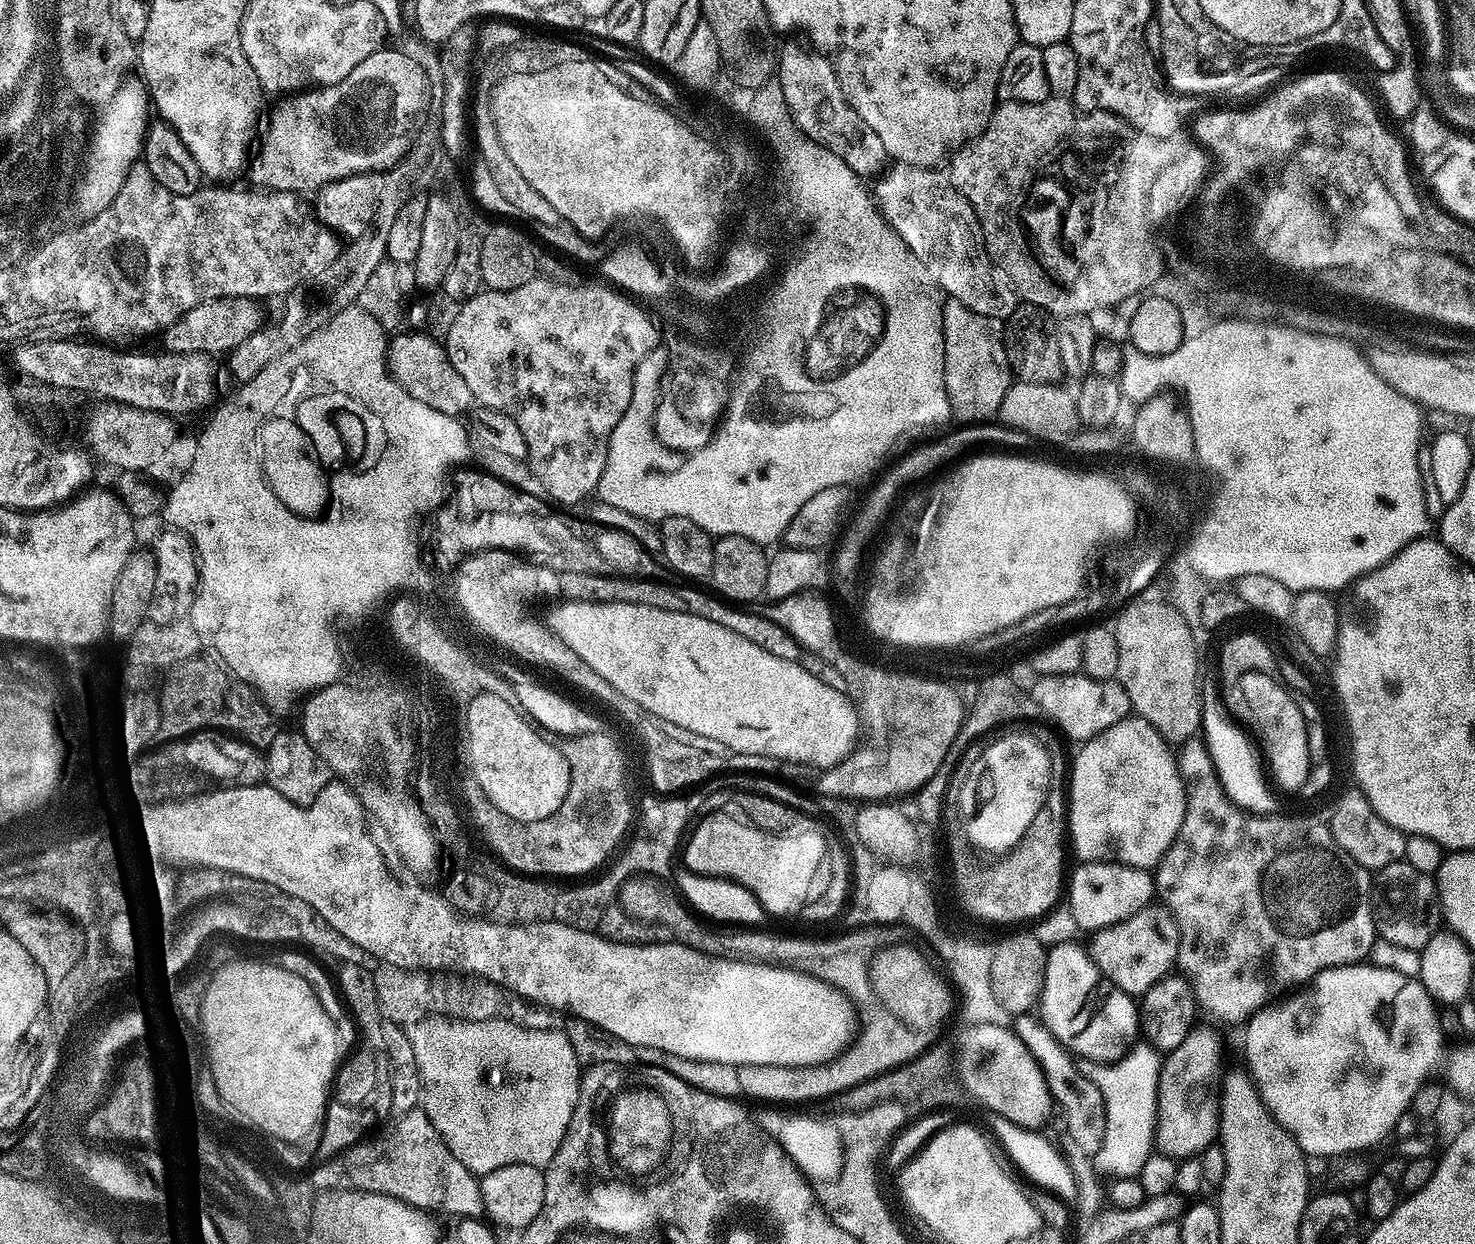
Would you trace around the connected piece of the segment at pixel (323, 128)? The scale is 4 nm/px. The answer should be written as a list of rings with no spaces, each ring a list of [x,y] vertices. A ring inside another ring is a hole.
[[[385,46],[380,49],[379,52],[375,52],[374,54],[370,54],[370,58],[364,59],[361,64],[358,66],[354,66],[354,70],[350,70],[350,74],[346,74],[346,78],[342,78],[342,82],[338,82],[337,84],[331,84],[330,86],[326,86],[325,88],[313,88],[311,90],[301,90],[295,94],[288,94],[283,97],[284,100],[281,102],[280,105],[277,106],[276,109],[272,112],[272,117],[268,120],[268,133],[264,136],[264,145],[260,148],[260,153],[255,153],[254,159],[251,161],[250,164],[250,172],[252,168],[252,180],[254,183],[253,185],[259,186],[261,189],[264,190],[271,190],[274,192],[294,192],[297,194],[308,194],[304,192],[312,192],[315,193],[317,190],[327,187],[328,184],[335,183],[336,180],[345,180],[348,176],[361,176],[362,174],[366,174],[367,172],[371,172],[373,174],[384,174],[388,172],[389,169],[392,169],[395,167],[397,163],[400,162],[401,159],[404,158],[404,156],[407,154],[408,149],[411,147],[411,145],[415,142],[415,138],[417,136],[418,131],[420,131],[422,121],[425,119],[424,111],[428,108],[428,80],[426,77],[424,77],[424,68],[422,65],[419,64],[418,61],[415,60],[412,56],[407,56],[404,52],[395,52],[394,49],[391,48],[391,46]]]

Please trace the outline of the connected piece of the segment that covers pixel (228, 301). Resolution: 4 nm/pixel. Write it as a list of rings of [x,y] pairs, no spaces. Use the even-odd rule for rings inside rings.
[[[223,296],[202,302],[163,333],[163,347],[170,352],[230,353],[242,346],[246,338],[265,327],[264,312],[256,304],[259,303],[250,296]]]

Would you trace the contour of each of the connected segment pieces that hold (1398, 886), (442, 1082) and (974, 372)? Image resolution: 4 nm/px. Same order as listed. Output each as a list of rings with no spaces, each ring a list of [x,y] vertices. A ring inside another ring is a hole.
[[[1404,859],[1375,873],[1372,913],[1377,937],[1394,946],[1422,949],[1426,942],[1430,942],[1434,933],[1442,928],[1442,913],[1435,879],[1422,874],[1422,870],[1414,870],[1414,866],[1407,864]]]
[[[437,1015],[430,1022],[422,1022],[416,1030],[410,1033],[414,1046],[414,1058],[420,1070],[422,1085],[422,1107],[430,1122],[438,1130],[438,1134],[450,1146],[450,1150],[471,1172],[477,1177],[490,1174],[490,1170],[498,1170],[502,1166],[511,1164],[525,1164],[538,1169],[547,1168],[548,1164],[558,1154],[558,1146],[562,1146],[562,1138],[570,1126],[570,1118],[578,1106],[580,1097],[580,1078],[582,1075],[582,1060],[578,1049],[568,1041],[568,1035],[553,1034],[550,1030],[529,1031],[513,1026],[510,1022],[502,1020],[484,1020],[482,1022],[456,1022],[447,1015]]]
[[[947,299],[943,308],[943,384],[947,390],[947,401],[950,402],[950,416],[959,425],[985,423],[993,419],[1000,411],[1006,390],[1014,382],[1009,358],[1004,342],[1005,323],[988,315],[978,314],[960,302]]]

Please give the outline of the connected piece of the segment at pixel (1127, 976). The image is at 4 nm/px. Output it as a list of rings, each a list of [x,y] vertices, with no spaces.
[[[1163,906],[1146,907],[1128,920],[1109,928],[1098,928],[1090,938],[1092,941],[1086,944],[1086,951],[1100,973],[1133,998],[1143,996],[1150,986],[1163,980],[1176,968],[1180,931],[1176,919]]]

